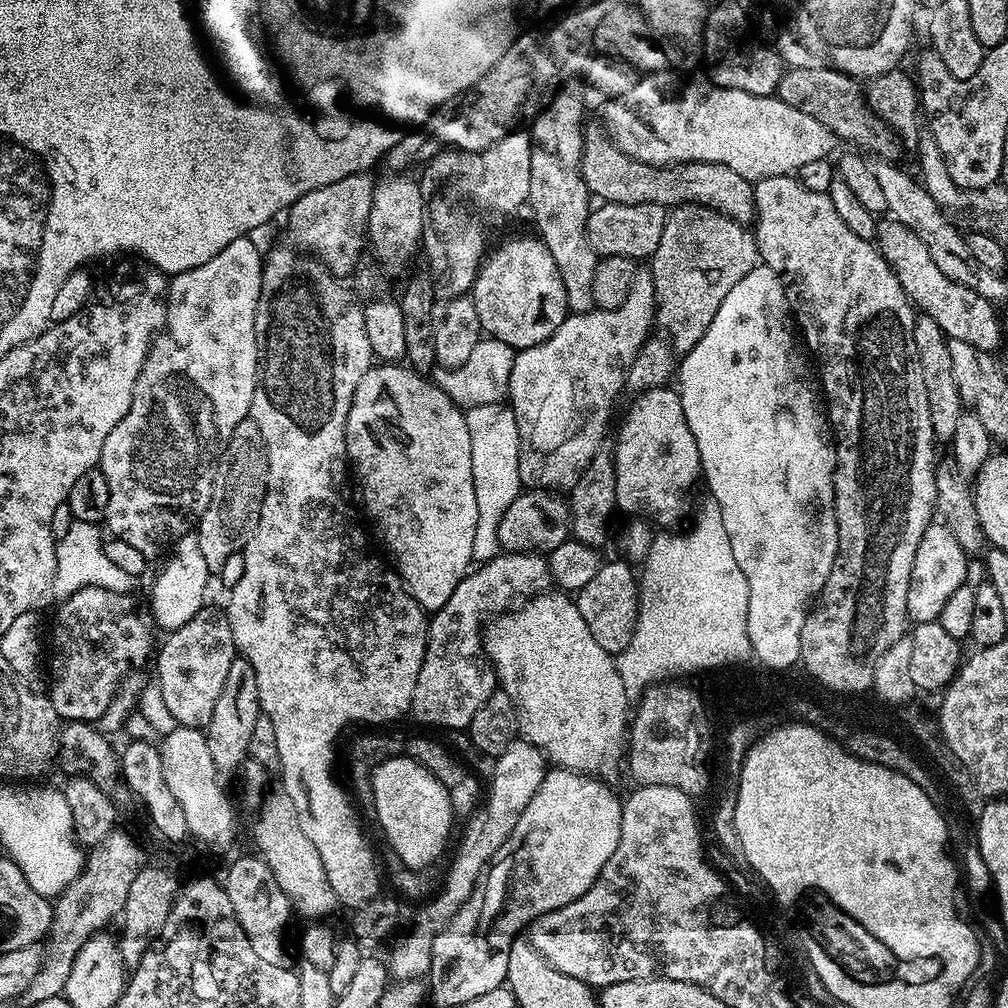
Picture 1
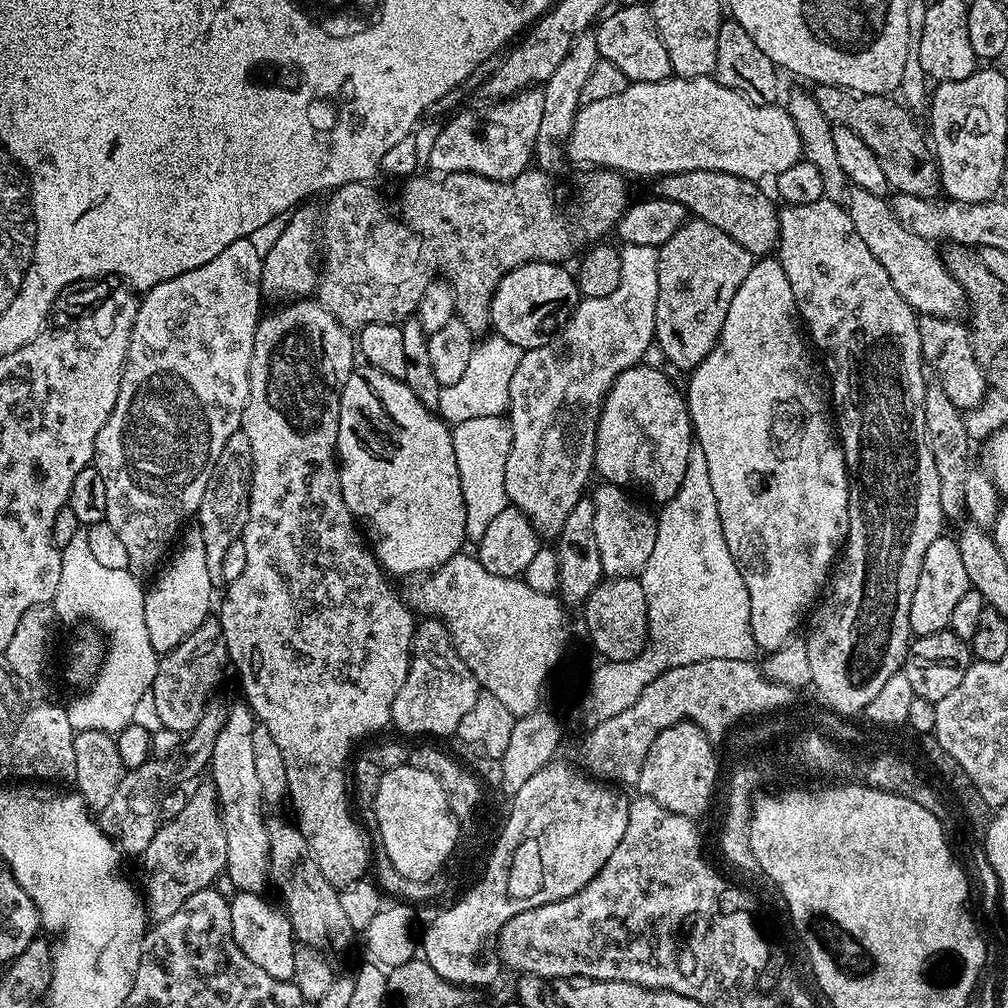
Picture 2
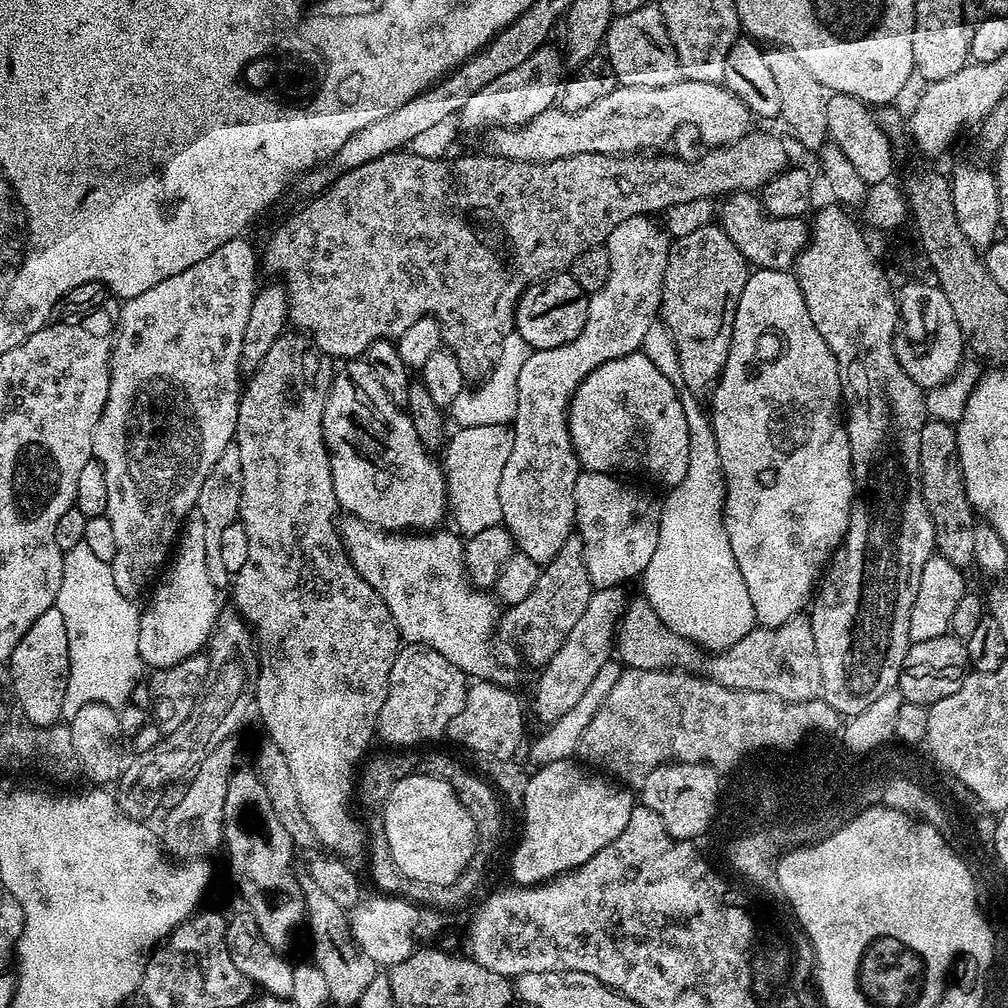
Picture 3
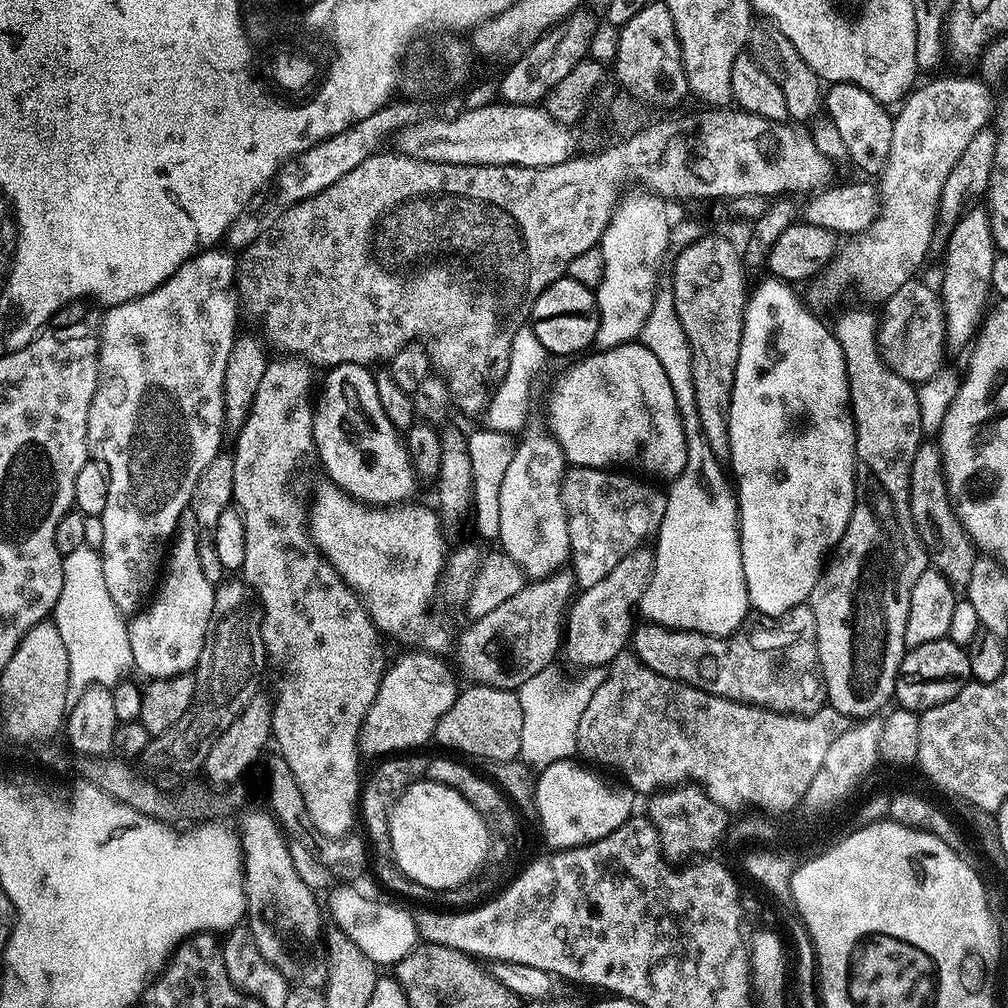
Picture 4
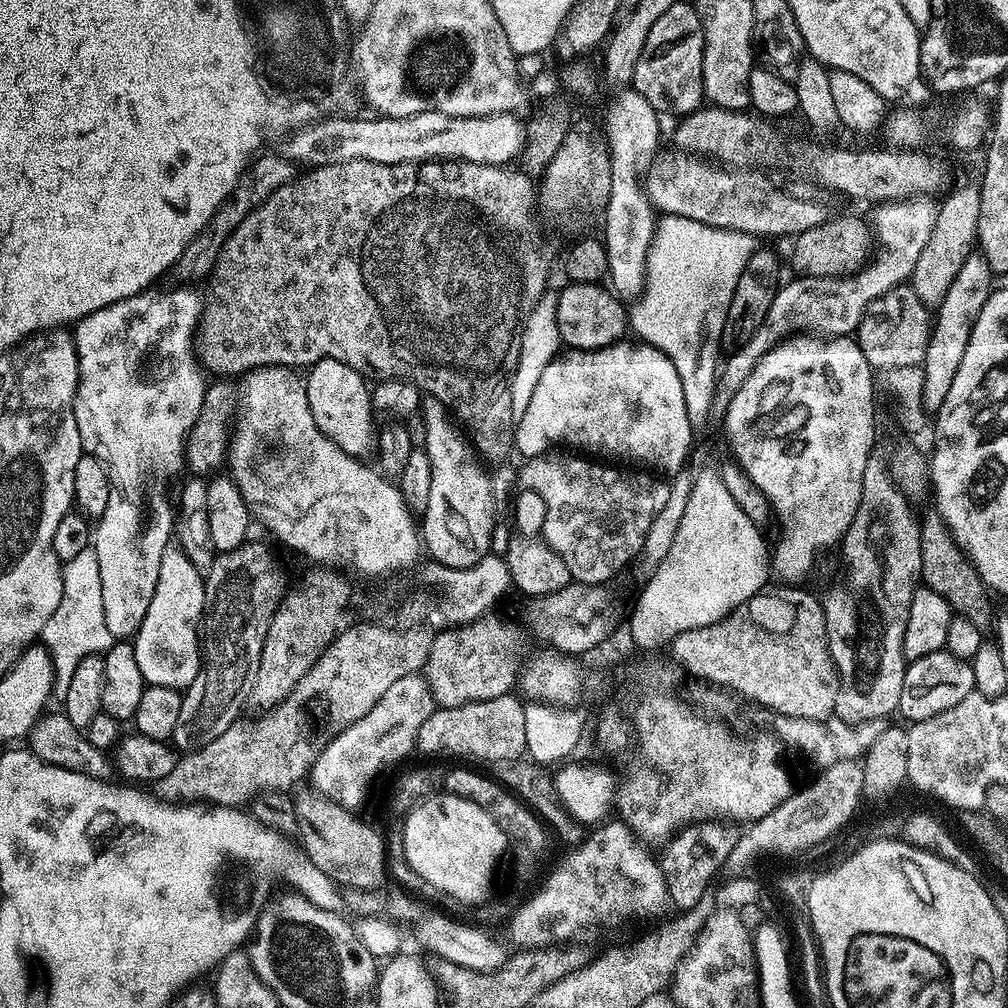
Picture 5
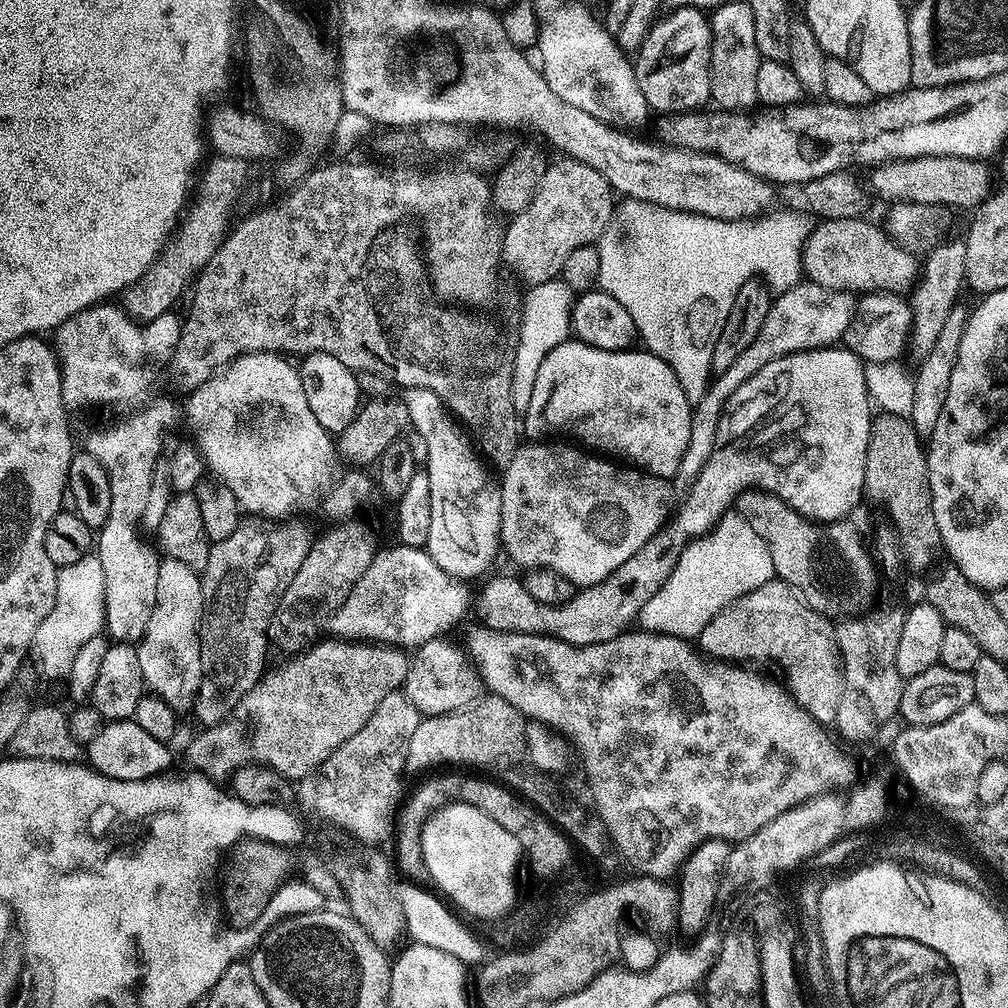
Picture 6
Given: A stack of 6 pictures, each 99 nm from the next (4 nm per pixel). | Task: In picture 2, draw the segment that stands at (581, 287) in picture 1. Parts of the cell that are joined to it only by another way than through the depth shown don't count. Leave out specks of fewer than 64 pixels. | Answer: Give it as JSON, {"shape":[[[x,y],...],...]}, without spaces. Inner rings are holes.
{"shape":[[[587,30],[574,38],[574,42],[570,46],[566,58],[562,58],[558,70],[554,70],[554,74],[550,74],[550,78],[544,81],[542,85],[542,91],[544,93],[544,97],[542,98],[542,126],[538,126],[535,155],[535,159],[538,161],[541,169],[553,170],[552,168],[559,166],[560,159],[565,159],[566,152],[562,145],[567,141],[570,130],[574,126],[576,112],[582,107],[582,86],[586,86],[586,78],[590,78],[590,73],[593,72],[594,66],[600,59],[596,33],[595,31]]]}

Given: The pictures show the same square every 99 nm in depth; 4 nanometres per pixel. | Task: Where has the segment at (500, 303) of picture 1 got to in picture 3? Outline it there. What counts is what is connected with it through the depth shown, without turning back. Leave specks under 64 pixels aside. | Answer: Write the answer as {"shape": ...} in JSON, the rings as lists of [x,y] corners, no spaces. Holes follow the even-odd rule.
{"shape":[[[557,274],[541,280],[538,284],[532,284],[520,296],[516,304],[515,331],[526,338],[529,349],[553,348],[562,346],[574,338],[586,326],[588,317],[589,293],[574,282],[571,274]]]}

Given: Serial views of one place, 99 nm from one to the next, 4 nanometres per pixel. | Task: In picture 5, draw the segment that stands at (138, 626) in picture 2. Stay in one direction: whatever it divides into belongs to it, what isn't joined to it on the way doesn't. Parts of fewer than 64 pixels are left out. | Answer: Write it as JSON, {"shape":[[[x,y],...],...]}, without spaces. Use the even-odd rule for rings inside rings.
{"shape":[[[95,547],[81,550],[75,558],[63,561],[62,567],[62,602],[58,610],[50,614],[42,633],[42,643],[52,655],[56,667],[56,684],[52,695],[63,702],[66,690],[70,690],[70,678],[74,670],[87,656],[100,656],[108,651],[114,643],[110,630],[106,630],[106,614],[102,610],[102,574],[98,574],[98,554]]]}

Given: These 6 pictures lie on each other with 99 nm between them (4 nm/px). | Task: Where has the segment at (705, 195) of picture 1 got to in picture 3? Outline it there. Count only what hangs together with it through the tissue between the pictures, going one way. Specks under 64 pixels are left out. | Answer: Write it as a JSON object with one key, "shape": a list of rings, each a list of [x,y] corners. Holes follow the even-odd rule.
{"shape":[[[755,191],[733,192],[723,197],[718,208],[718,226],[728,235],[730,242],[738,246],[753,269],[789,271],[810,239],[810,224],[807,219],[798,216],[769,216],[764,209],[763,199]]]}

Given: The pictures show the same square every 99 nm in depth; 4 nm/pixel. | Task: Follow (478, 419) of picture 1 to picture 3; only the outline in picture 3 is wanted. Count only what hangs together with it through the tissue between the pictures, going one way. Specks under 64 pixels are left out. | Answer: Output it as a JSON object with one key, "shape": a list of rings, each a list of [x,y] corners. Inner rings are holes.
{"shape":[[[507,424],[498,426],[466,426],[457,427],[456,433],[449,435],[446,447],[442,452],[442,467],[444,481],[448,486],[448,507],[450,520],[453,520],[455,531],[461,537],[467,538],[480,533],[481,530],[490,530],[490,526],[502,521],[502,502],[498,502],[498,482],[502,479],[502,469],[510,459],[510,450],[514,450],[514,434]]]}

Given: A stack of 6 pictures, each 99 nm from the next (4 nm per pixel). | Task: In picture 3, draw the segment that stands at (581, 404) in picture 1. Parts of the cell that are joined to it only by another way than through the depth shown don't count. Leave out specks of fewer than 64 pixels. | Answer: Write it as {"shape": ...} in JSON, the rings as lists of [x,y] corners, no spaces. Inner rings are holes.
{"shape":[[[651,215],[626,218],[622,226],[614,226],[609,234],[606,247],[610,254],[610,278],[602,290],[588,297],[588,317],[586,326],[570,342],[553,348],[538,348],[529,351],[522,371],[518,374],[518,402],[516,418],[510,427],[514,434],[514,450],[502,469],[502,479],[498,482],[498,502],[502,502],[502,524],[512,535],[512,543],[526,558],[534,558],[538,565],[550,563],[562,550],[568,536],[573,535],[576,523],[574,488],[581,474],[580,460],[568,433],[568,401],[576,393],[576,388],[595,368],[637,351],[646,338],[646,330],[657,323],[660,310],[660,291],[666,274],[666,262],[670,237]]]}

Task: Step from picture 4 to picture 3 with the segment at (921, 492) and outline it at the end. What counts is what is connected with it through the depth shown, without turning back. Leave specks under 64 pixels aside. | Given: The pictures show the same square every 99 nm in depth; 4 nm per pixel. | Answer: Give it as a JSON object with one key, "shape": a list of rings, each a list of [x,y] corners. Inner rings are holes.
{"shape":[[[925,419],[920,443],[920,481],[926,510],[930,510],[930,518],[934,522],[936,552],[946,558],[946,562],[954,562],[954,566],[961,570],[967,569],[967,564],[971,565],[974,561],[974,526],[978,517],[966,498],[966,486],[962,482],[958,460],[956,429],[951,423]]]}

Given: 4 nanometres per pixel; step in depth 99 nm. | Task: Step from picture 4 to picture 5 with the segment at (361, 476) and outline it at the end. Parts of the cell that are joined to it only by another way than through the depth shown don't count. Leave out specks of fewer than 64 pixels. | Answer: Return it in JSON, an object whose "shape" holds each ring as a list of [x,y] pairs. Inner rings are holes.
{"shape":[[[322,359],[311,365],[308,374],[310,414],[314,414],[318,430],[322,430],[322,434],[326,434],[326,438],[334,441],[346,454],[357,458],[372,456],[378,437],[378,420],[375,420],[369,381],[337,360]]]}

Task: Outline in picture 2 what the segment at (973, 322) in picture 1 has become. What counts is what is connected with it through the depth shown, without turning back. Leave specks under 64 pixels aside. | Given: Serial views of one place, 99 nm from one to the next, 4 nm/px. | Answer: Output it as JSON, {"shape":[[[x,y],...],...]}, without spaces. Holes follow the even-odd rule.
{"shape":[[[852,186],[848,190],[846,207],[858,238],[862,238],[866,246],[870,246],[870,254],[874,254],[874,258],[882,262],[882,270],[890,274],[894,290],[902,294],[904,301],[916,313],[954,320],[963,317],[963,312],[965,315],[969,311],[966,294],[950,274],[950,270],[946,270],[944,257],[937,245],[926,238],[918,238],[918,234],[908,230],[892,213],[891,203],[885,197]]]}

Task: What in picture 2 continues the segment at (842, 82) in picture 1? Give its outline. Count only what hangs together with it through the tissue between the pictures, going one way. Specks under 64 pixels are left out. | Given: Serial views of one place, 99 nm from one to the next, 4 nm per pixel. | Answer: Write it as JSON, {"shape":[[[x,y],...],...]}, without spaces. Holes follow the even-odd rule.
{"shape":[[[833,84],[815,85],[814,95],[818,106],[822,106],[822,114],[826,114],[833,125],[854,130],[854,134],[858,134],[858,138],[862,138],[862,142],[874,150],[882,166],[882,174],[886,174],[888,179],[889,189],[927,200],[941,195],[940,166],[936,163],[933,145],[926,137],[925,129],[923,132],[916,125],[912,117],[915,115],[899,99],[888,94],[879,96],[851,92],[848,88],[839,88]]]}

